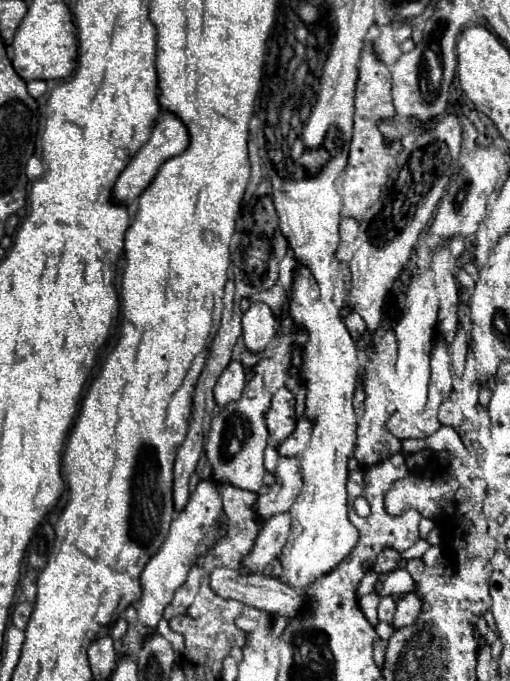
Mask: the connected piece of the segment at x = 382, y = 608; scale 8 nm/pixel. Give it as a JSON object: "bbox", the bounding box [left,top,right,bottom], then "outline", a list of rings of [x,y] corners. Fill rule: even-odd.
{"bbox":[378,596,396,624],"outline":[[[394,596],[380,598],[380,604],[378,604],[378,620],[390,624],[390,620],[394,616],[394,606],[396,606],[396,598]]]}

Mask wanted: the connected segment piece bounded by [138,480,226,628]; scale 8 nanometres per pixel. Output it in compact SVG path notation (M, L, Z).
M208 480L200 482L196 492L188 498L188 504L184 504L184 508L176 512L160 552L156 552L156 556L152 556L152 560L144 566L144 572L142 572L144 594L138 604L138 616L146 626L150 628L156 626L164 606L172 600L176 588L184 584L188 568L194 564L198 552L206 552L216 540L224 536L224 532L226 532L226 518L222 514L222 502L220 502L216 484Z

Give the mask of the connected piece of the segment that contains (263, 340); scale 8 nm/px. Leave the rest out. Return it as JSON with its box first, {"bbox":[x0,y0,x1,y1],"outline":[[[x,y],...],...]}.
{"bbox":[242,302,276,350],"outline":[[[254,302],[242,318],[244,342],[250,350],[264,350],[276,338],[276,314],[266,302]]]}

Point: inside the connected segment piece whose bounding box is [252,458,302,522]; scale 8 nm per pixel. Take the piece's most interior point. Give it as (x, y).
(277, 500)

